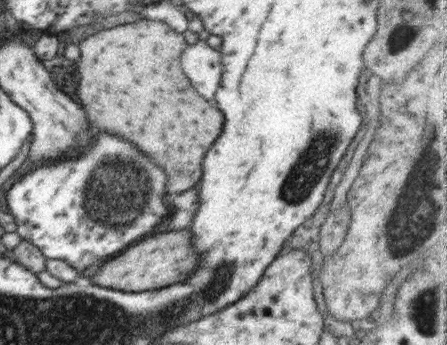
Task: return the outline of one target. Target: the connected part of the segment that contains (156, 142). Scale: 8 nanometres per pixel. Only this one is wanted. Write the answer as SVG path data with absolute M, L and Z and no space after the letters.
M140 19L89 36L79 43L79 48L82 56L78 60L78 70L82 82L78 86L78 96L90 122L100 130L124 136L154 158L168 174L168 194L178 194L196 186L202 176L202 158L220 136L224 116L218 108L210 106L184 76L180 56L186 48L186 40L182 33L178 34L165 22Z

